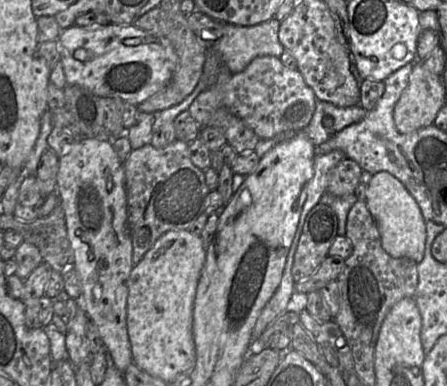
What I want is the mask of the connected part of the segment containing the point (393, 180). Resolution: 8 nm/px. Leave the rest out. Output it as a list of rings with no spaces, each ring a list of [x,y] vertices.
[[[380,171],[367,184],[366,203],[377,223],[383,249],[394,258],[420,263],[426,247],[426,224],[418,203],[405,185],[388,171]]]

